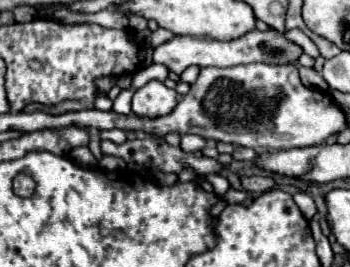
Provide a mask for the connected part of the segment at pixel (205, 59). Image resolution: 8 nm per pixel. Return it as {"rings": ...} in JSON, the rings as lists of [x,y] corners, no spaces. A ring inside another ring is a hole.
{"rings":[[[251,30],[247,36],[235,38],[235,40],[207,40],[207,38],[191,38],[191,36],[175,36],[173,40],[157,46],[153,50],[153,62],[167,66],[171,72],[181,74],[187,66],[197,64],[197,66],[237,66],[237,64],[251,64],[251,62],[265,62],[265,64],[289,64],[297,62],[301,56],[301,48],[293,42],[289,42],[281,32],[269,30],[269,32],[259,32]]]}

